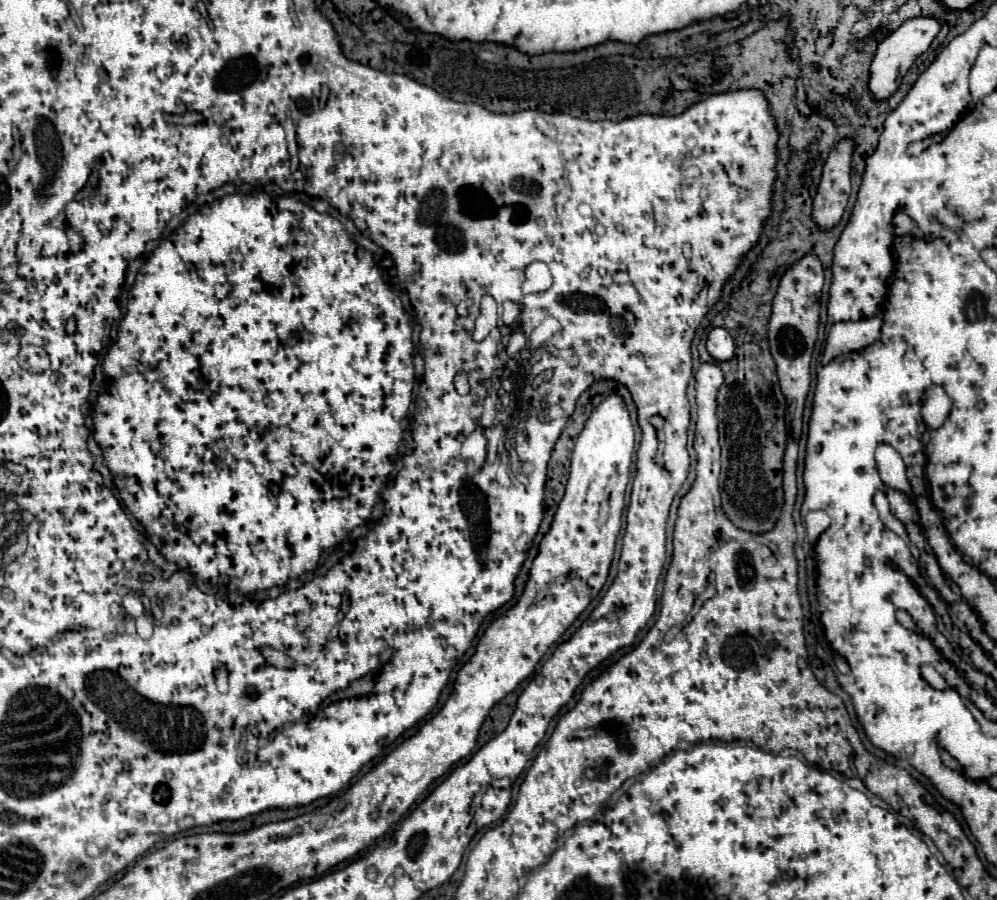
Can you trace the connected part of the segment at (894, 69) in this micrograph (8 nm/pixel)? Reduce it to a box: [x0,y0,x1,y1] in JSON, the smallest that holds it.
[869,16,941,98]

